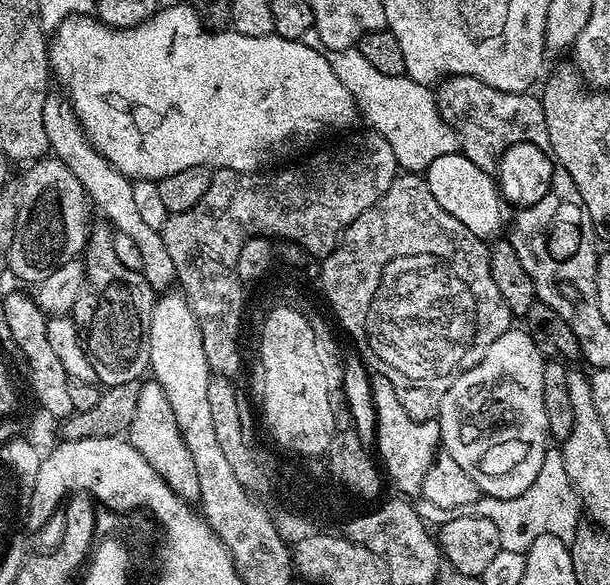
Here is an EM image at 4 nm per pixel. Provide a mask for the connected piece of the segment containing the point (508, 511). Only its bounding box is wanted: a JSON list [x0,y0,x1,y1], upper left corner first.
[472,447,582,553]

